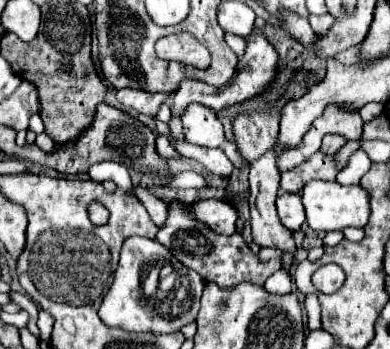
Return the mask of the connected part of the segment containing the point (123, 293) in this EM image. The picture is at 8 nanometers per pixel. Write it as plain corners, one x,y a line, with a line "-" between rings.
130,237
120,253
120,263
118,269
114,273
114,281
108,289
108,293
102,299
100,305
100,319
104,321
104,325
108,327
120,327
126,331
152,331
152,333
172,333
172,331
180,331
186,323
192,323
198,315
198,303
204,288
204,281
200,279
200,275
196,273
188,273
190,277
190,313
182,313
182,317
158,317
158,313
154,313
154,309
150,309
150,305
146,305
146,299
143,297
142,291
142,269
144,265
154,265
158,261
170,261
168,256
173,256
169,249
163,245
158,245
156,239
146,239
146,237

